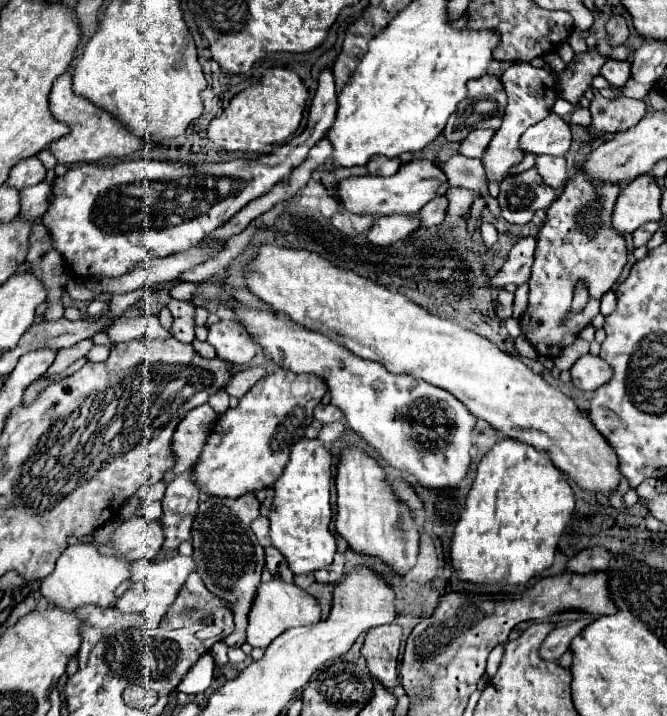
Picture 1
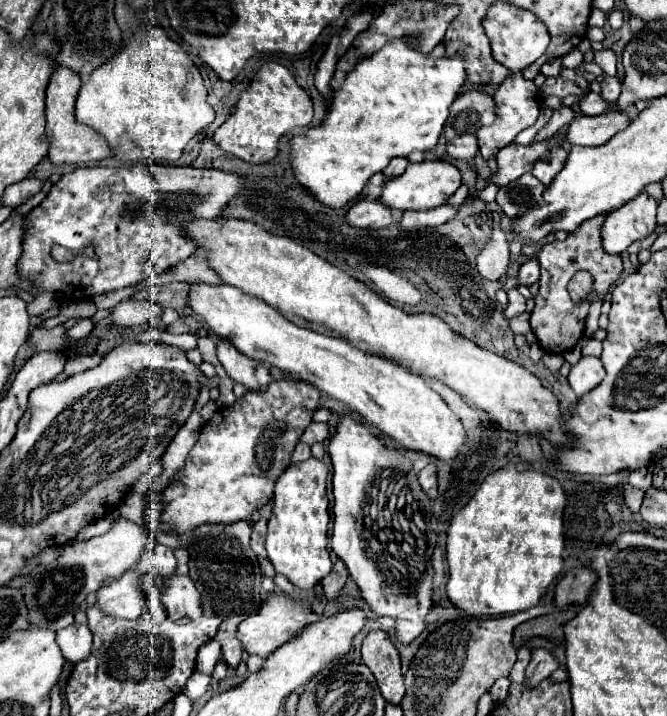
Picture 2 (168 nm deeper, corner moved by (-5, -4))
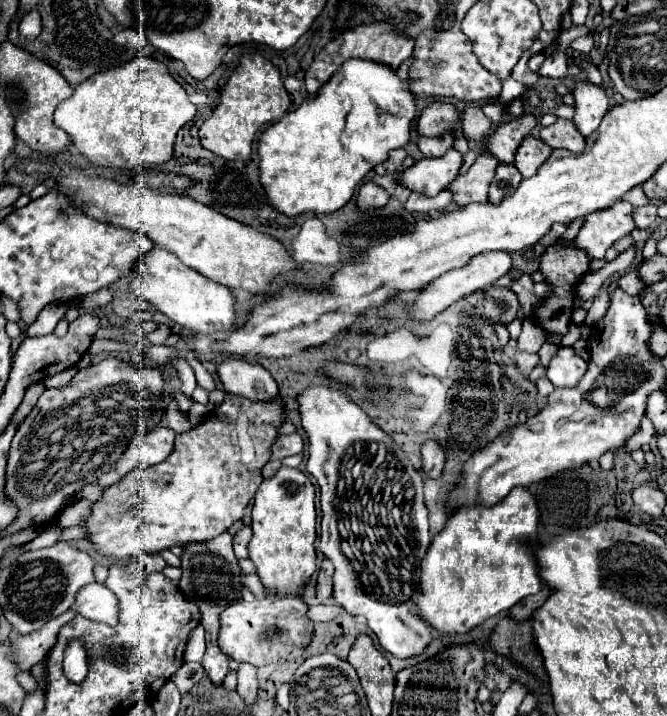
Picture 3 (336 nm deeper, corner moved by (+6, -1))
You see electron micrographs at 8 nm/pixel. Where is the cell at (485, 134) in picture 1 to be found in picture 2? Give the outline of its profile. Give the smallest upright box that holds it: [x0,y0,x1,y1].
[448,133,478,161]

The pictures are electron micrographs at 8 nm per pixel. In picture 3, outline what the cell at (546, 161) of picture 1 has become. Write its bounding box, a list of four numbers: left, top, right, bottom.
[515,136,553,178]

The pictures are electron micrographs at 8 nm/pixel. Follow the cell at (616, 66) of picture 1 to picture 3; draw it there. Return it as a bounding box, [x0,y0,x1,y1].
[573,82,609,136]

